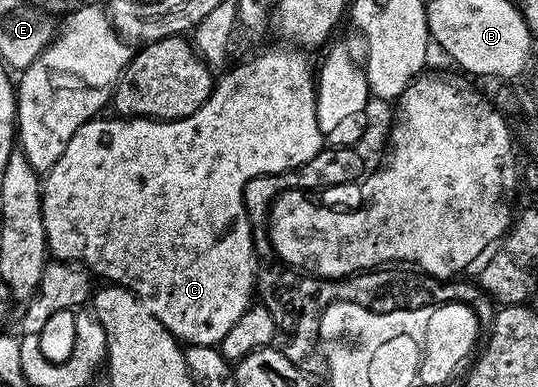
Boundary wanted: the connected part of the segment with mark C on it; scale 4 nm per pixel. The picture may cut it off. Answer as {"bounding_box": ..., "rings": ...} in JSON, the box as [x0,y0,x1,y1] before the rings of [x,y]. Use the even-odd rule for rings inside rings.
{"bounding_box":[42,46,324,346],"rings":[[[278,46],[275,50],[266,50],[263,54],[255,53],[253,56],[247,57],[245,60],[239,61],[233,68],[227,69],[223,78],[219,77],[214,83],[214,90],[208,96],[208,100],[204,104],[200,104],[200,108],[196,108],[196,112],[192,112],[192,116],[184,116],[183,118],[171,118],[163,120],[160,118],[131,118],[129,116],[113,116],[114,118],[104,118],[105,116],[97,116],[86,122],[68,141],[68,146],[64,150],[64,154],[60,156],[54,167],[44,174],[42,184],[42,215],[44,216],[44,232],[46,233],[47,251],[57,261],[77,264],[85,268],[91,275],[99,274],[102,278],[107,278],[110,282],[115,282],[118,288],[122,290],[131,290],[137,298],[142,301],[148,308],[148,312],[152,312],[152,316],[156,316],[156,320],[160,320],[160,324],[164,324],[164,328],[168,328],[168,332],[172,337],[177,338],[179,343],[186,346],[218,346],[224,336],[228,336],[228,332],[235,326],[236,320],[240,320],[240,316],[244,316],[244,312],[248,312],[248,308],[255,301],[256,287],[258,285],[258,272],[260,269],[260,259],[258,252],[254,248],[254,232],[250,228],[250,217],[246,211],[244,204],[244,188],[248,184],[248,180],[256,180],[256,176],[264,176],[265,174],[287,174],[289,170],[299,170],[304,164],[308,164],[308,160],[312,160],[312,156],[316,156],[322,149],[324,143],[322,141],[322,133],[320,132],[320,124],[316,120],[316,70],[310,62],[305,58],[303,51],[298,48],[289,48]]]}

